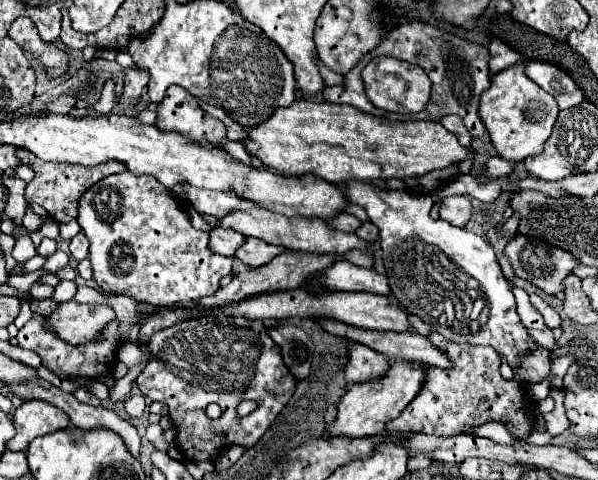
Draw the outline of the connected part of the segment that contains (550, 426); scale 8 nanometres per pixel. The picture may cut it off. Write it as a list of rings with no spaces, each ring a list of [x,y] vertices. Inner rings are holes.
[[[549,388],[549,396],[555,402],[555,410],[549,414],[543,414],[543,418],[547,420],[547,432],[551,436],[559,436],[561,432],[565,432],[569,428],[569,420],[565,416],[564,398],[565,394],[560,390]]]

